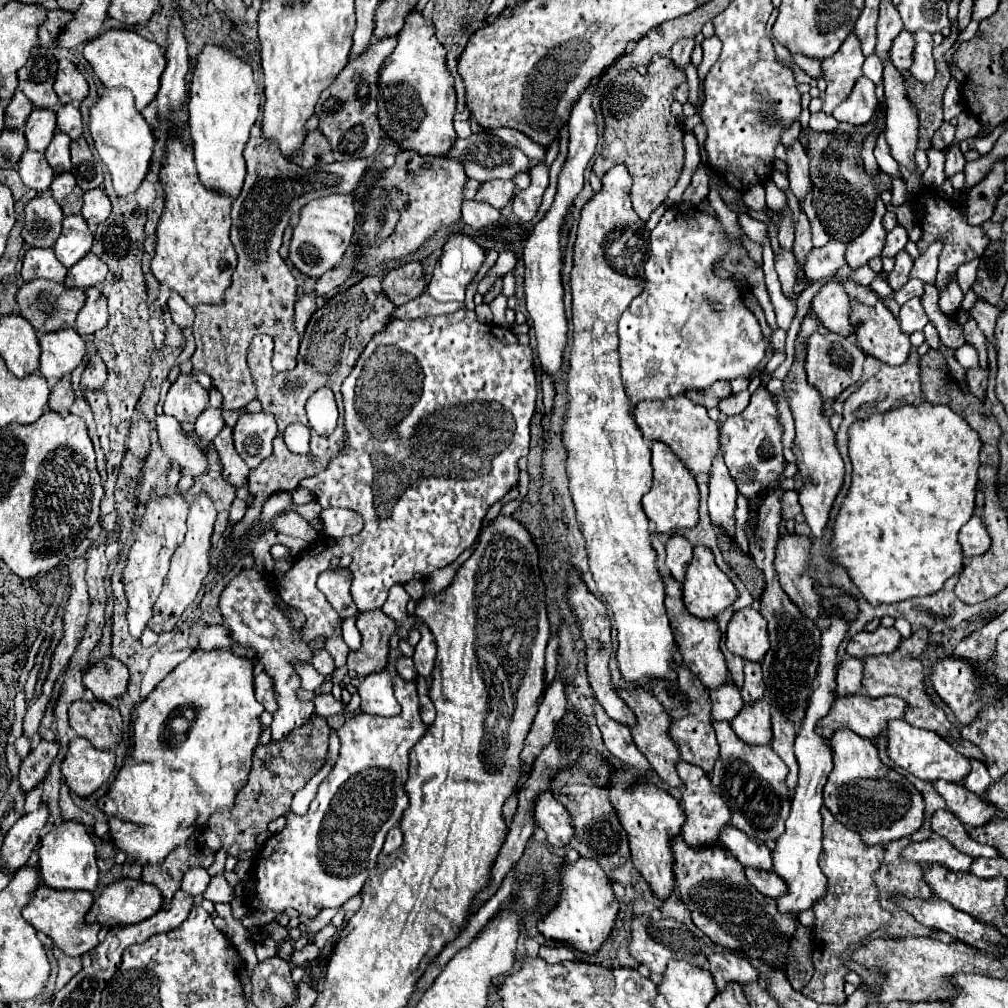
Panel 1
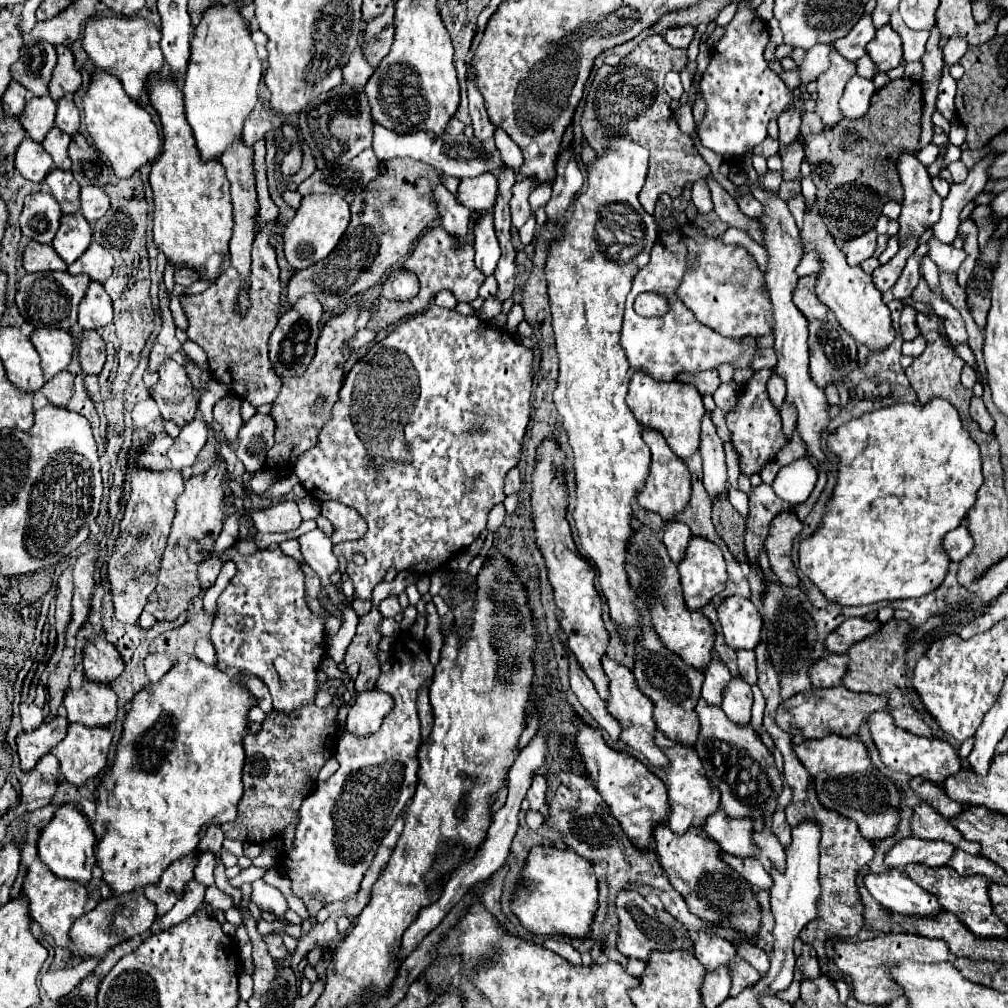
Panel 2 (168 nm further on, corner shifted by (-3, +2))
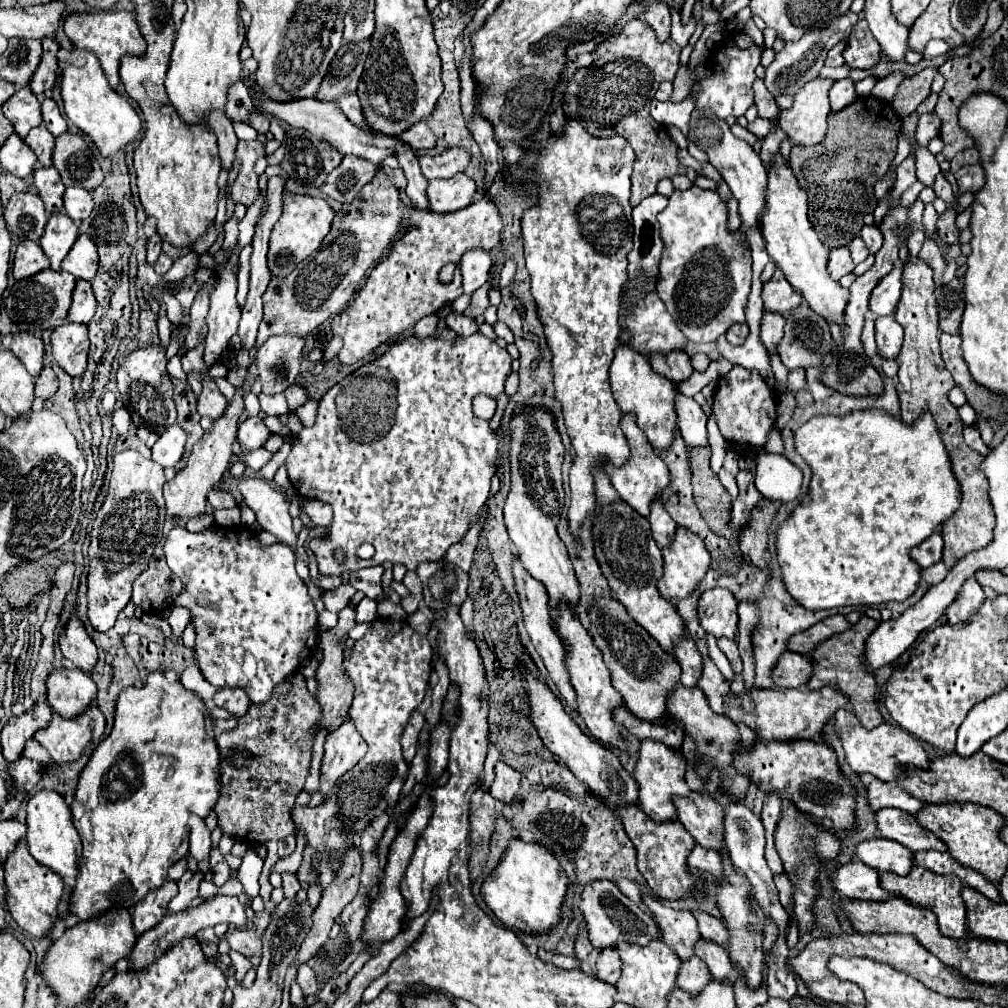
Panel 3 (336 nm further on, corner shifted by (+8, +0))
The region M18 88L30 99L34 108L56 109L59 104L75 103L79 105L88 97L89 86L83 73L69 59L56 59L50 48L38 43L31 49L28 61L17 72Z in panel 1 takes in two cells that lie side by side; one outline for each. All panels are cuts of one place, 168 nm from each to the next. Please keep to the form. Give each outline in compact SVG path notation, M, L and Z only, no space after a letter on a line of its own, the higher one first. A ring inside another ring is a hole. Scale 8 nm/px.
M38 43L31 49L28 61L18 69L18 88L30 99L34 108L56 109L59 99L53 86L56 78L58 60L50 48Z
M57 59L58 67L53 89L59 104L75 103L79 105L88 97L89 86L83 73L69 59Z

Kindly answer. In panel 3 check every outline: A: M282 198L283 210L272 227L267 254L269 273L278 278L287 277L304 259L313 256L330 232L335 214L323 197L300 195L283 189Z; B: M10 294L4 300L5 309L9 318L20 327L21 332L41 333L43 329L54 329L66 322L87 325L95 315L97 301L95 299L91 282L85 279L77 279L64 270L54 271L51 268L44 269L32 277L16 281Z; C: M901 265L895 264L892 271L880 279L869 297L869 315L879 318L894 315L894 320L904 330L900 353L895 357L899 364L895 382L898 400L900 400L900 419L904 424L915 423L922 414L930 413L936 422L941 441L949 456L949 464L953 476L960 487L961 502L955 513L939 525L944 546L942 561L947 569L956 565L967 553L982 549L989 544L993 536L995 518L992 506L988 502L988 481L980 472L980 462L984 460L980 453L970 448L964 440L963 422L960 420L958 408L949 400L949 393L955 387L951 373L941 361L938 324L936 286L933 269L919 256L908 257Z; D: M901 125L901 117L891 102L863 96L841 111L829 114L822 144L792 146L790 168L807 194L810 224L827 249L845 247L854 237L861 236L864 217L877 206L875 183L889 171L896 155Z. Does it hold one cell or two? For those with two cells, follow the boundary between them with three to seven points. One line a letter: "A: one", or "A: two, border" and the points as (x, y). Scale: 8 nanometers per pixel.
A: one
B: two, border (77, 279), (74, 283), (71, 301), (65, 317), (67, 321)
C: two, border (902, 265), (900, 270), (900, 296), (896, 301), (894, 314)
D: one

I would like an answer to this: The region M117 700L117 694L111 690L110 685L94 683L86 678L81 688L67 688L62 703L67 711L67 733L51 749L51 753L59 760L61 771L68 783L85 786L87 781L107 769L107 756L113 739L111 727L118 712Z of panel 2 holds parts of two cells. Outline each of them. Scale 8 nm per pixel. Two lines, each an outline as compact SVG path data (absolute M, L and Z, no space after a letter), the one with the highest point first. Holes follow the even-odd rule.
M85 678L81 688L67 688L62 705L67 711L68 724L111 729L118 712L117 700L117 694L110 685Z
M80 723L68 724L65 737L51 749L51 753L59 760L65 780L75 786L85 786L87 781L96 777L101 771L105 771L111 739L113 733L110 728L84 727Z

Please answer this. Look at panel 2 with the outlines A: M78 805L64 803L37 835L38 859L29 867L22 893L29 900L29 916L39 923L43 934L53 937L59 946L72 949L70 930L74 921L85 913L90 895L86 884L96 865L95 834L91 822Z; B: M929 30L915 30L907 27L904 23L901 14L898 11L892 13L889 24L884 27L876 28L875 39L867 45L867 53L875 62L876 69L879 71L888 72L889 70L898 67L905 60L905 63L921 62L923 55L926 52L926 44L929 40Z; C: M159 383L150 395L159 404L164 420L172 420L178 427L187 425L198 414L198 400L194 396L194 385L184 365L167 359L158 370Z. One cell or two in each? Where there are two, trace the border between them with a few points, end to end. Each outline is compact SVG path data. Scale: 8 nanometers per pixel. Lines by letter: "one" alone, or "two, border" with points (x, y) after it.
A: two, border (38, 857), (60, 878), (78, 880), (85, 884)
B: two, border (889, 23), (902, 42), (903, 58)
C: one

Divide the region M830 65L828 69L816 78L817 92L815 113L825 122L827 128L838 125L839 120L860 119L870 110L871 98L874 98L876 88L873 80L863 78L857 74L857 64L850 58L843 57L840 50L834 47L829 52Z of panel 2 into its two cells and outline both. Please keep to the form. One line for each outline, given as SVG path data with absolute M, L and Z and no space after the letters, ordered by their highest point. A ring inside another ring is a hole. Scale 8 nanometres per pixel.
M834 47L829 52L828 69L816 78L817 92L815 113L825 122L827 128L838 125L843 118L838 105L847 81L857 74L857 64L850 58L843 57L840 50Z
M858 74L847 81L843 95L838 103L843 118L860 119L870 110L871 98L874 98L876 88L873 80L863 78Z

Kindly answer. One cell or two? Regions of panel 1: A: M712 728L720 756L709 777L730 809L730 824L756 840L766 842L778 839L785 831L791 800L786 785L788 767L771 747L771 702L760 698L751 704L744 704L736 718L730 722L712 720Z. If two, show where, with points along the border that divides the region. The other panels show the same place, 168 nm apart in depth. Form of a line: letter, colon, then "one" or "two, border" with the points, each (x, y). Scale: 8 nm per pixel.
A: two, border (730, 722), (731, 728), (745, 743), (770, 745)

